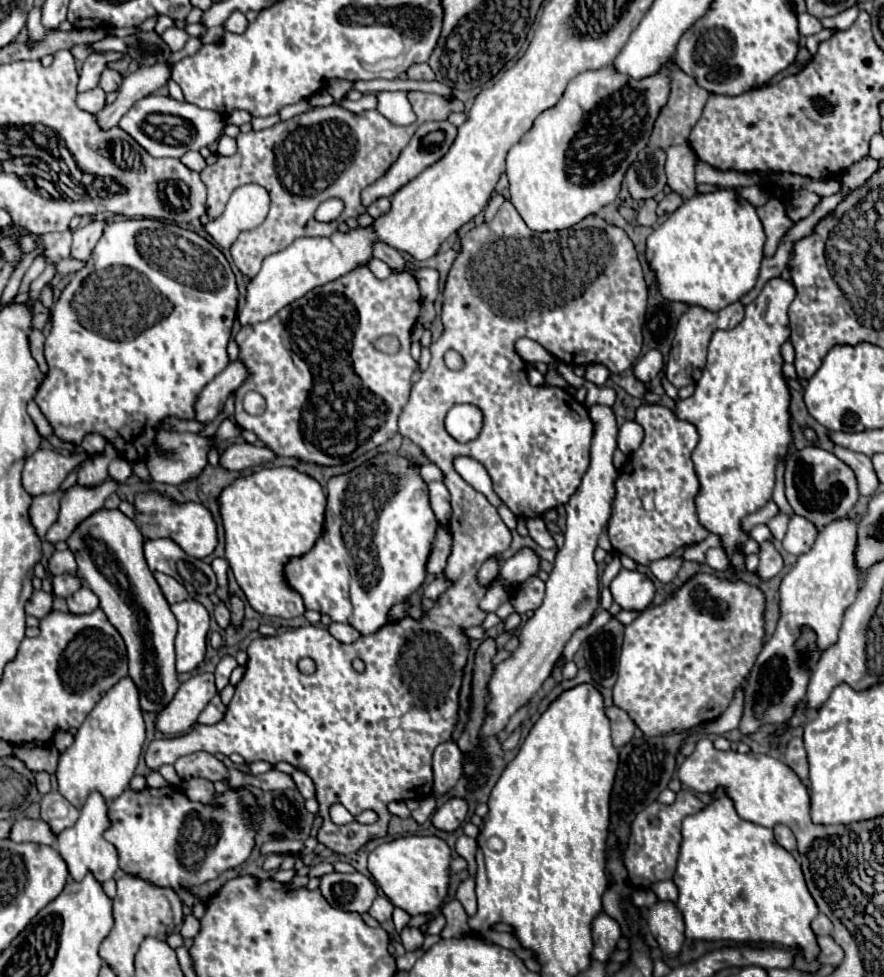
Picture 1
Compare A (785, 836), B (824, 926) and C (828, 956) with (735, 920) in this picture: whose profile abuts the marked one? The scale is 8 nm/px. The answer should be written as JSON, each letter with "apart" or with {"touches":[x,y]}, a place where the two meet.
{"A":{"touches":[781,845]},"B":{"touches":[812,928]},"C":{"touches":[818,947]}}

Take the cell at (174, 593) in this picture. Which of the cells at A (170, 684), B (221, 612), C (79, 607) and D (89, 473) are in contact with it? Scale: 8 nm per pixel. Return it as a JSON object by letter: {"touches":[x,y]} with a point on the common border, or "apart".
{"A":{"touches":[160,589]},"B":"apart","C":"apart","D":"apart"}

